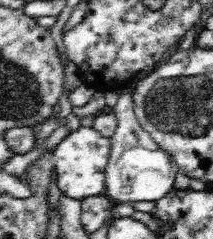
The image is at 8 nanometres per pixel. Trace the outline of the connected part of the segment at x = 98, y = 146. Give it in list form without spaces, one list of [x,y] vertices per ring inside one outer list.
[[[84,123],[77,130],[66,134],[66,137],[54,147],[54,171],[56,187],[70,199],[84,199],[105,191],[105,169],[111,157],[111,138],[102,137],[99,131]]]

